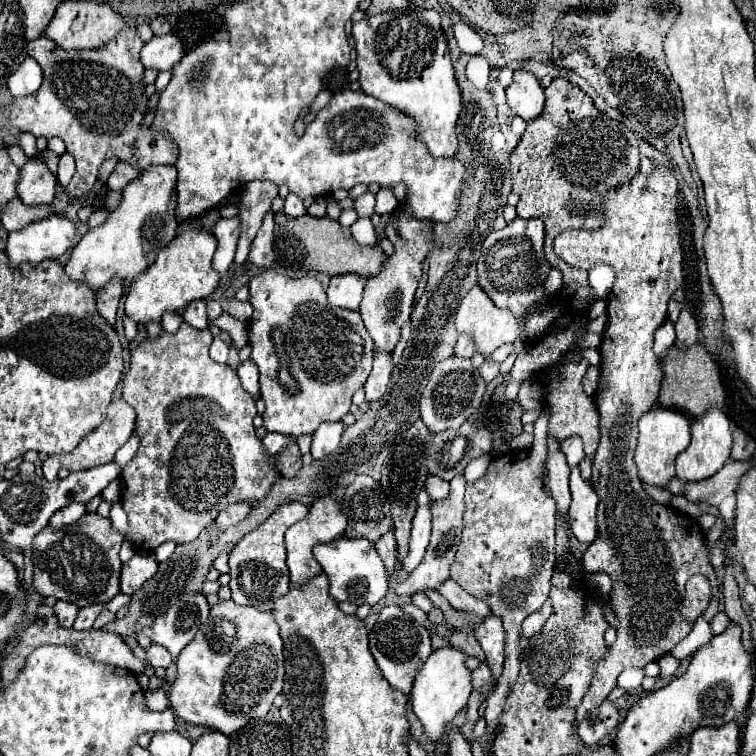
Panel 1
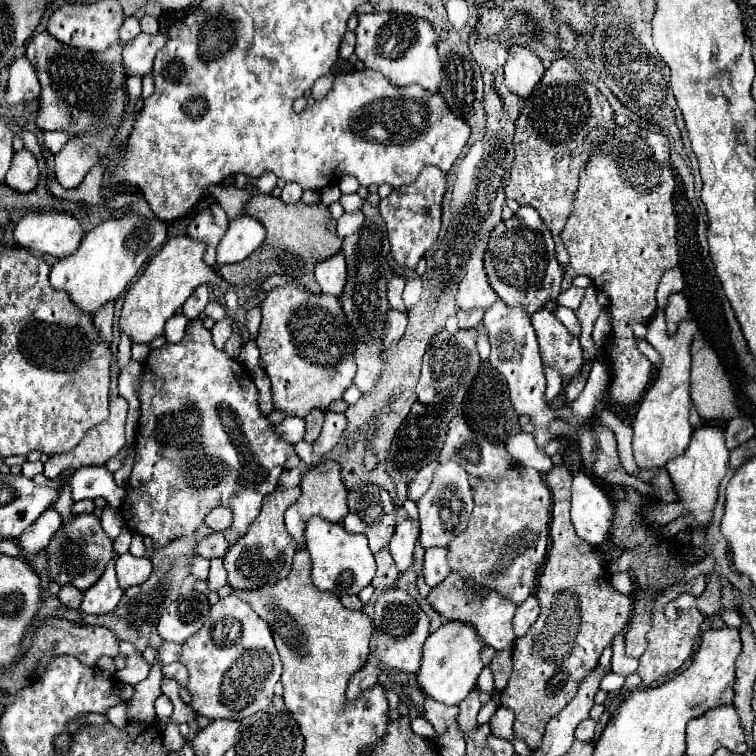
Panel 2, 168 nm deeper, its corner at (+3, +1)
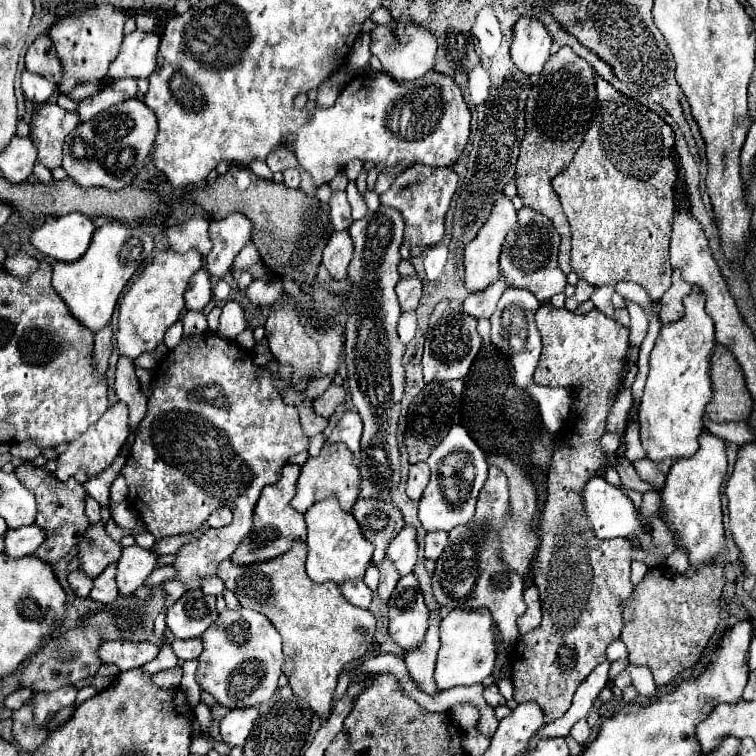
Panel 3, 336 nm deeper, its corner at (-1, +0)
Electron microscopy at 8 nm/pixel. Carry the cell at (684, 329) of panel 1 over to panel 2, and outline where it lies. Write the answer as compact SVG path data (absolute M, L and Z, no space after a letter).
M673 293L669 295L669 303L665 307L665 321L667 321L667 331L675 333L677 325L681 323L681 319L685 319L689 313L689 305L685 295L681 293Z

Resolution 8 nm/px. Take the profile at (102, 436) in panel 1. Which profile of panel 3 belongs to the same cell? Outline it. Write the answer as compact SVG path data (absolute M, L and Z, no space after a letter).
M123 402L113 404L99 422L95 422L93 426L89 426L73 444L67 446L67 450L57 458L57 470L55 476L57 480L65 482L67 478L71 478L75 472L85 472L87 476L97 476L99 472L103 472L119 454L121 446L125 444L129 436L129 426L127 426L127 406Z

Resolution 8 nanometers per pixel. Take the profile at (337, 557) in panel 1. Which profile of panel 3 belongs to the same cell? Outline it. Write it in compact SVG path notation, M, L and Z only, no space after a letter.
M327 498L317 502L305 512L305 522L307 522L307 546L309 546L307 576L313 582L341 584L365 576L365 570L371 564L373 544L365 540L351 512L343 512L335 498Z

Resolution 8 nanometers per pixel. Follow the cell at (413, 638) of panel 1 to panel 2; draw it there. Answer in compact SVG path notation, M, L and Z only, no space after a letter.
M389 589L379 595L375 603L375 615L373 615L373 627L375 627L375 643L377 643L377 653L369 657L367 667L359 669L347 685L345 699L351 703L355 701L365 689L373 687L377 683L377 677L381 671L387 669L401 669L405 673L417 673L419 663L421 663L421 653L423 653L423 643L429 637L429 617L425 611L419 607L419 603L409 597L407 591L403 589Z

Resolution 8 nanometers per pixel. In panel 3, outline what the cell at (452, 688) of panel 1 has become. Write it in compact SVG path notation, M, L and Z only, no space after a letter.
M451 610L439 626L441 648L435 666L437 690L449 690L455 686L481 684L493 672L495 666L495 626L489 610Z

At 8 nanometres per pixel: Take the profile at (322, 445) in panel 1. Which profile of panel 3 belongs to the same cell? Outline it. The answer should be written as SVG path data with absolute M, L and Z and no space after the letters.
M347 410L341 420L337 422L337 426L333 428L331 436L327 436L325 442L329 444L345 444L351 452L359 452L359 440L361 440L361 430L363 430L363 424L361 424L361 418L357 412L351 412Z

